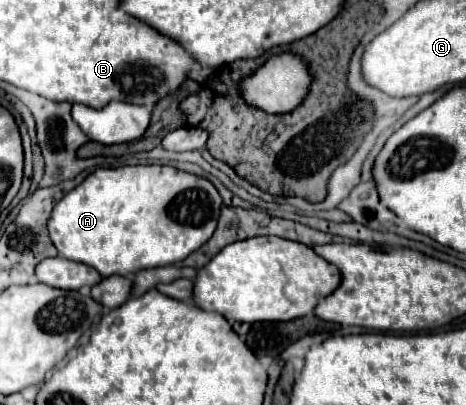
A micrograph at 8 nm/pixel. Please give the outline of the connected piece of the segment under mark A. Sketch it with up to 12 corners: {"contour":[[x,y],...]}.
{"contour":[[96,169],[48,233],[102,277],[182,261],[216,229],[208,179]]}

